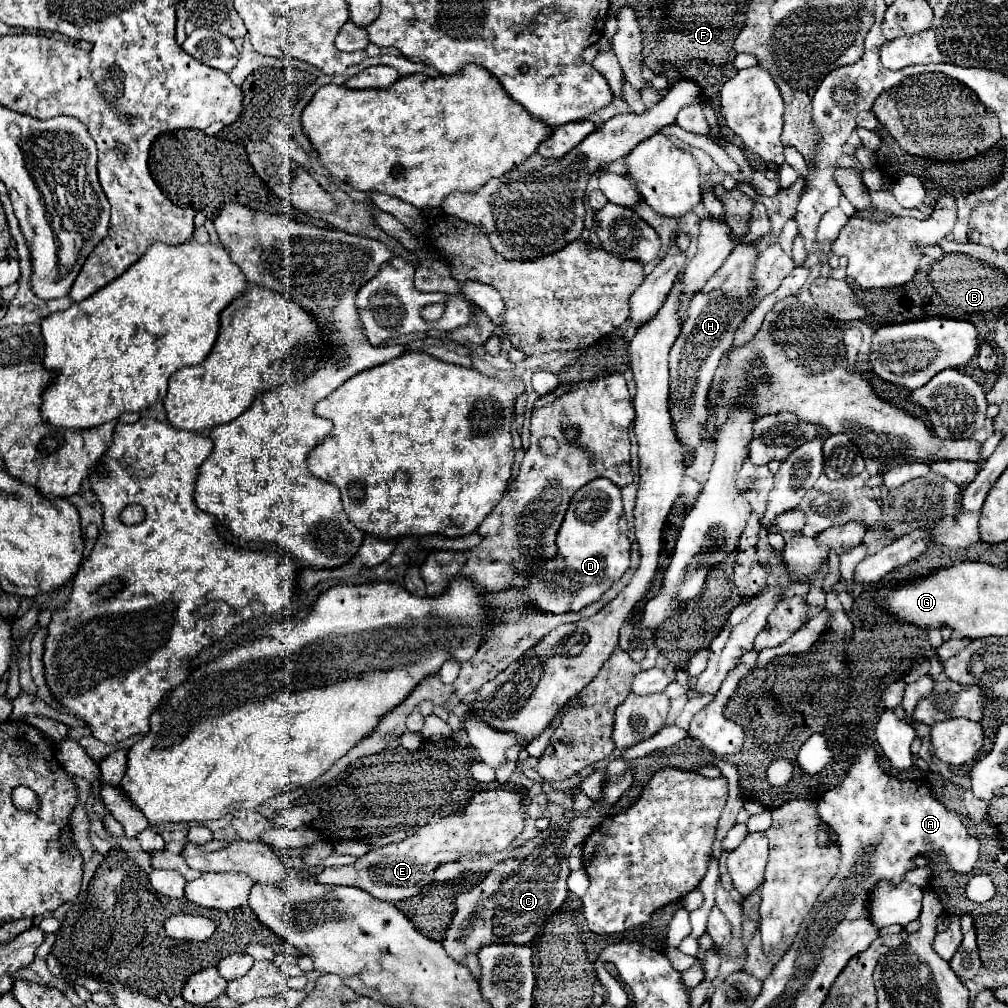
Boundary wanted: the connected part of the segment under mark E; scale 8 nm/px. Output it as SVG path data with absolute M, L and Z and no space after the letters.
M509 790L477 792L463 812L431 822L403 842L375 848L361 856L355 864L323 868L323 872L315 874L315 880L319 884L357 886L377 900L395 904L399 900L415 896L423 886L427 886L433 878L433 870L441 866L441 860L455 860L457 854L465 852L481 854L507 848L515 840L515 836L523 832L523 822L525 812L521 794L511 794Z

